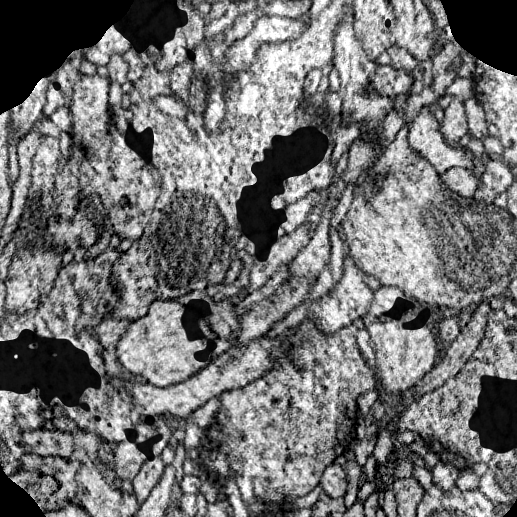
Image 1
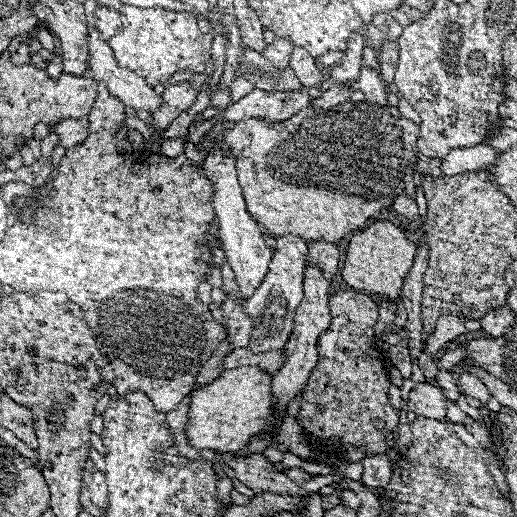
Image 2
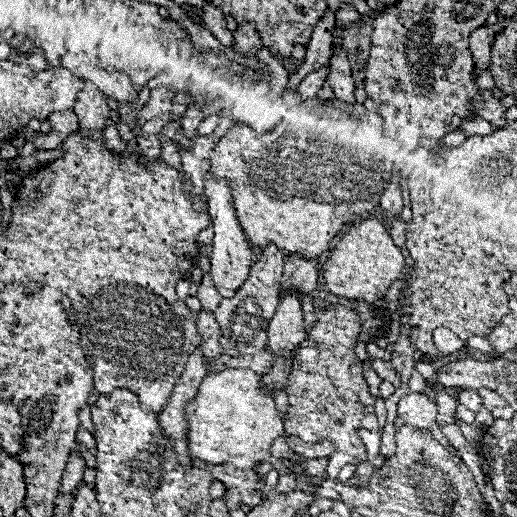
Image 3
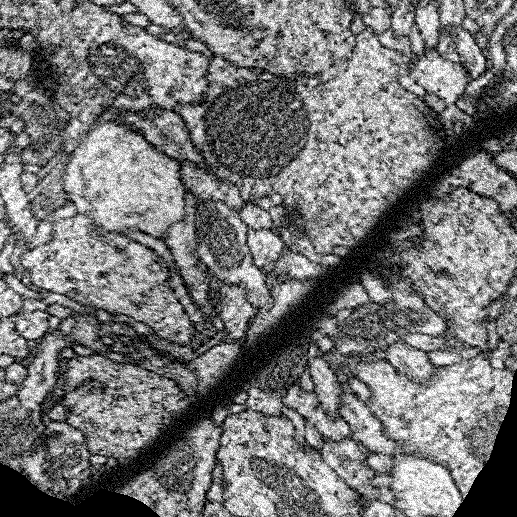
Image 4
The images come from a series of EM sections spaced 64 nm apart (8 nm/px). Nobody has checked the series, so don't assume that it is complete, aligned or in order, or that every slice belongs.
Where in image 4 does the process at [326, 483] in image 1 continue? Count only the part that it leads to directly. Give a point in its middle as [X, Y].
[30, 326]

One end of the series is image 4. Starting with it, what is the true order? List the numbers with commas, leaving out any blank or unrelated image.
4, 3, 2, 1

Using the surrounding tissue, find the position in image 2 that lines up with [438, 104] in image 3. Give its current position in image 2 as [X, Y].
[470, 112]

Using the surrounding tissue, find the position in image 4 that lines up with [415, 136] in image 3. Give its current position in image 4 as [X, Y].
[237, 436]

